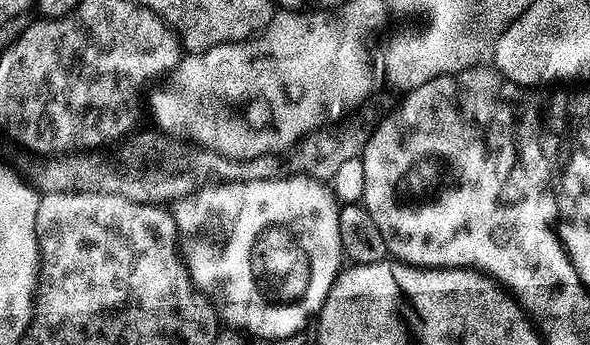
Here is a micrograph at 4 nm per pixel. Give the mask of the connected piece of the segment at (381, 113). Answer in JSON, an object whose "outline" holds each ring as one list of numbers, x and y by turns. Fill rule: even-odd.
{"outline":[[375,93,357,108,353,113,345,116,337,123,331,123,318,130,310,132,296,145,298,151,297,174,306,175,310,179,321,179,330,181,333,175,338,175,350,162,357,160,362,150,368,145,372,133,377,129,378,124,395,110,396,100,390,95]]}

